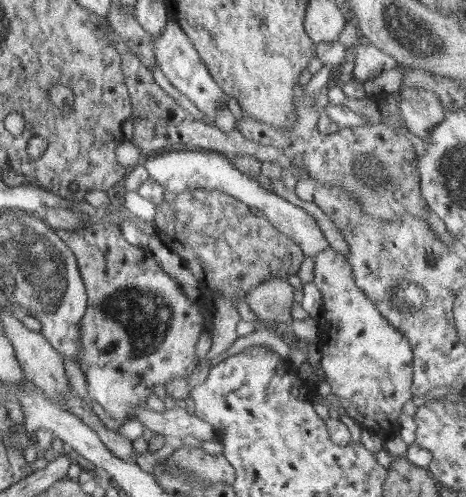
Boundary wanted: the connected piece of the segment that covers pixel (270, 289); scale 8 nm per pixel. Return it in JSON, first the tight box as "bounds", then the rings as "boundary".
{"bounds":[244,278,294,325],"boundary":[[[269,278],[258,288],[248,291],[244,299],[254,311],[259,320],[269,321],[274,324],[289,325],[292,322],[290,310],[294,305],[294,288],[282,278]]]}

